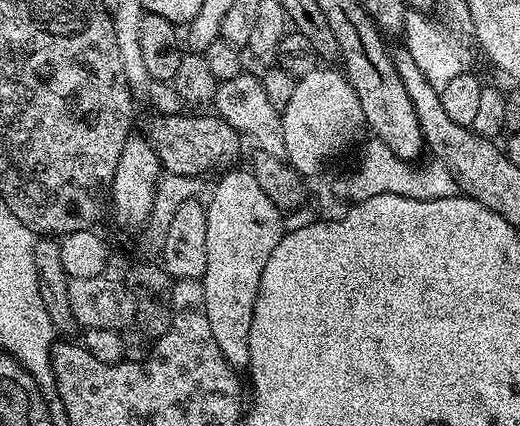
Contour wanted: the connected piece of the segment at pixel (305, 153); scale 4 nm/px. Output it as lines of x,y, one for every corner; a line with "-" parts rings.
342,70
323,71
302,76
293,89
289,105
282,108
285,129
286,159
304,177
315,175
342,151
347,151
365,131
361,101

